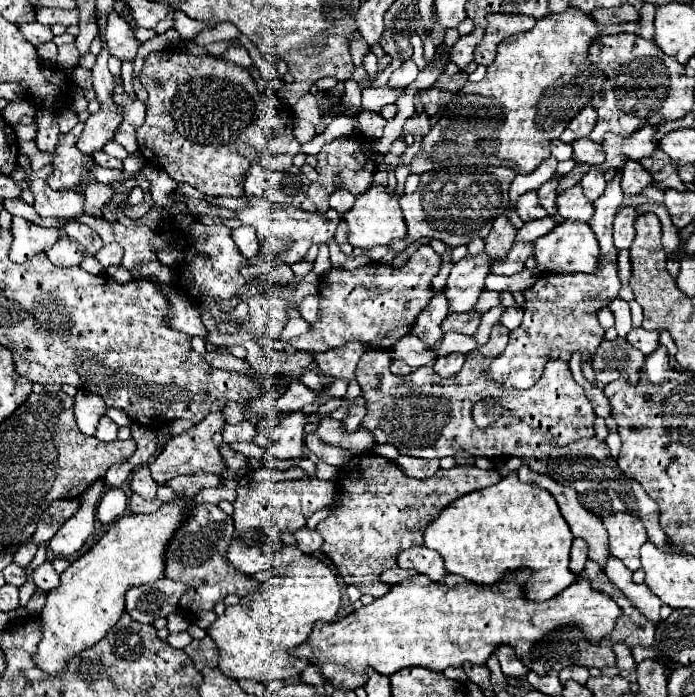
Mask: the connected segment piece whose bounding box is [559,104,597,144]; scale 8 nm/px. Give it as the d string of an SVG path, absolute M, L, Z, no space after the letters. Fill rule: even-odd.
M586 105L574 118L569 121L567 130L559 136L563 142L573 142L575 138L588 136L597 122L597 113L591 107Z

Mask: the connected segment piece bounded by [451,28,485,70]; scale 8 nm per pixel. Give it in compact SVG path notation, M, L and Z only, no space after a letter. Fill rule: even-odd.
M475 28L471 34L461 36L459 42L453 46L453 50L451 50L451 62L455 62L459 66L459 70L467 68L467 64L473 62L473 50L481 42L483 34L485 32L481 28Z

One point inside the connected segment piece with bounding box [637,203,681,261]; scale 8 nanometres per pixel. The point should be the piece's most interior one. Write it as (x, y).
(670, 239)

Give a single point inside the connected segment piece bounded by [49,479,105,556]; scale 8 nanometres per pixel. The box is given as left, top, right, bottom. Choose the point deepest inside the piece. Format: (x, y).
(72, 535)

